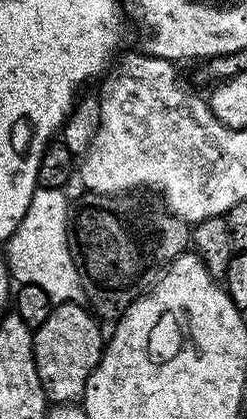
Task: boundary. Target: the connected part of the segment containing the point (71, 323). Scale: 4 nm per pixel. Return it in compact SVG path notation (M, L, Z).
M75 301L57 304L50 311L50 319L46 319L46 323L32 335L38 375L45 393L56 403L76 403L83 398L86 383L104 354L106 333L100 330L99 323L84 307Z

